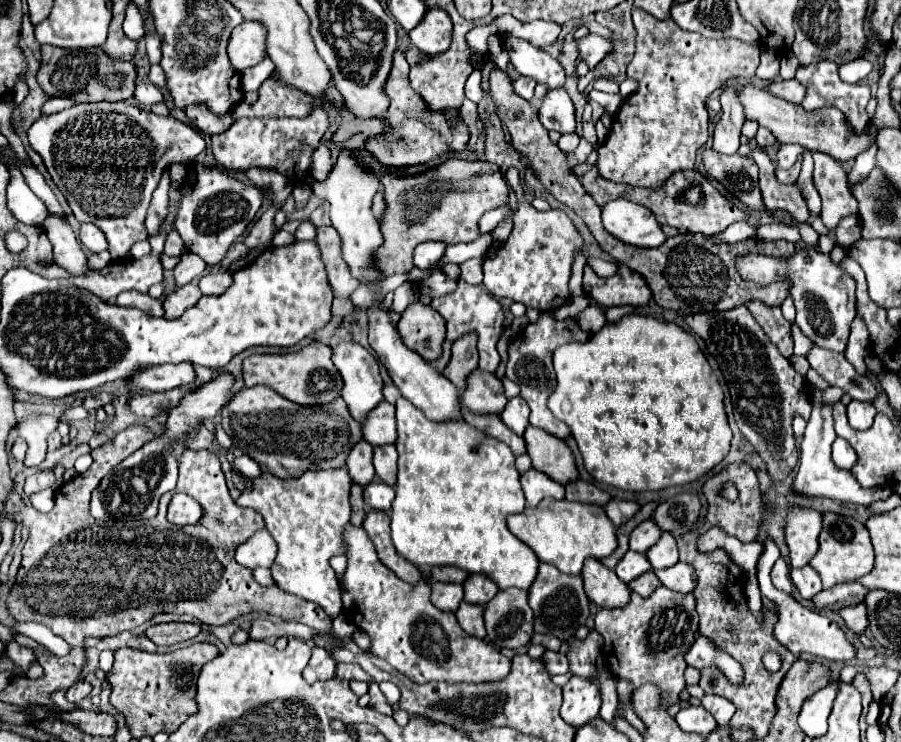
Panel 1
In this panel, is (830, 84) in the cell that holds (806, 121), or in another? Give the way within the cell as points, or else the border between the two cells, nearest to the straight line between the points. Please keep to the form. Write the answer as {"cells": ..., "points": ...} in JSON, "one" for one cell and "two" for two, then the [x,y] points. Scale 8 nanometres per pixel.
{"cells":"two","points":[[801,105],[807,111],[825,107],[839,108],[848,117],[851,127],[854,127],[856,132],[863,132],[869,129],[871,124]]}

